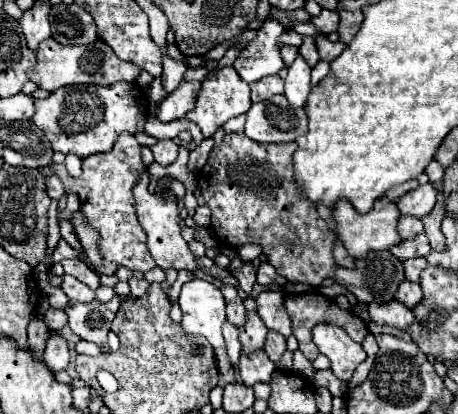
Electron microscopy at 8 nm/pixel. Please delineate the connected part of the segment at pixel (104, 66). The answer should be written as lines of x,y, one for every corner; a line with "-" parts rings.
44,39
40,47
36,49
36,65
28,71
28,79
34,81
40,89
56,91
66,85
80,85
80,83
96,83
96,85
112,85
118,81
136,81
140,75
140,69
134,63
124,63
122,59
116,59
112,55
112,49
98,39
92,43
92,47
80,47
80,45
60,45
58,41

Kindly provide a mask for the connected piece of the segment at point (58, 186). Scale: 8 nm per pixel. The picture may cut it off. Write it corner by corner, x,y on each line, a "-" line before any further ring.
58,175
46,177
46,193
50,199
60,199
64,195
64,185
62,185

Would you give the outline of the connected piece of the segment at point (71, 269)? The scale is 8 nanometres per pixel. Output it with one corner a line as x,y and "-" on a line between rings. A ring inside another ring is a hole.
64,259
62,265
64,265
64,273
66,273
66,275
76,277
76,279
80,279
82,283
88,283
88,287
90,287
92,291
96,291
96,289
102,285
102,283
100,283
100,277
96,275
96,271
92,271
88,265
80,263
78,259

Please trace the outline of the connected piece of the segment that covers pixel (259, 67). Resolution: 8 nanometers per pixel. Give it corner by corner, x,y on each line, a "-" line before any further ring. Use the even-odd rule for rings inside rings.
266,21
256,32
256,39
252,39
250,45
238,55
234,69
246,83
260,81
266,75
276,75
284,67
278,47
278,37
283,32
284,27
278,21

